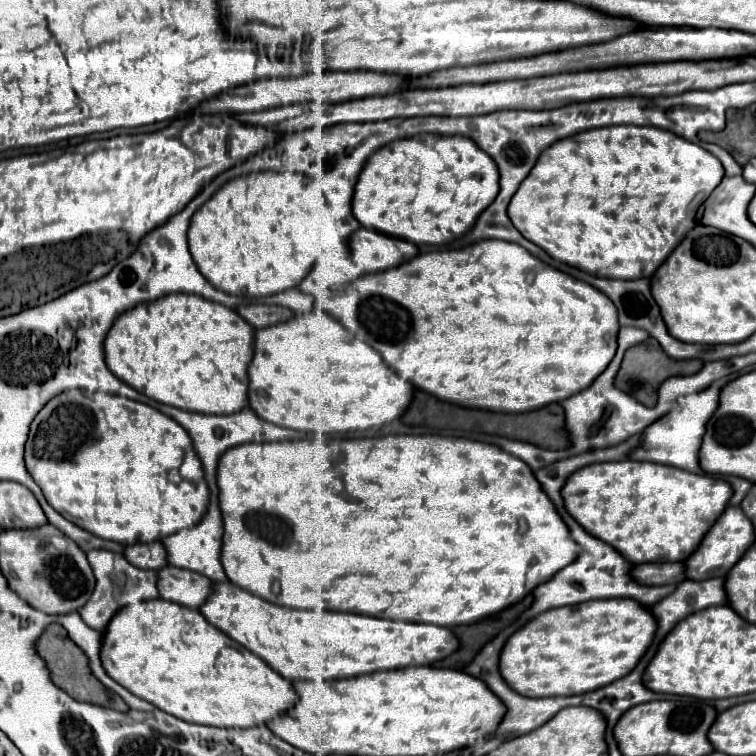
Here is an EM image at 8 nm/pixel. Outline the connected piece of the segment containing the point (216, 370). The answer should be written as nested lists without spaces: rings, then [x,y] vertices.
[[[169,294],[169,298],[135,306],[117,318],[105,338],[105,362],[119,380],[161,404],[201,414],[235,414],[249,406],[247,368],[253,356],[253,342],[255,328],[235,310],[193,294]]]

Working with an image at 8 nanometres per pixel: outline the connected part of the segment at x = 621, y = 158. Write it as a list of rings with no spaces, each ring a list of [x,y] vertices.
[[[607,126],[585,130],[581,134],[575,134],[573,138],[565,138],[561,142],[555,142],[555,146],[549,146],[545,154],[541,154],[537,166],[533,166],[529,178],[519,186],[517,194],[513,196],[513,202],[509,204],[509,218],[513,218],[513,224],[521,234],[525,234],[527,240],[541,246],[551,258],[565,262],[569,266],[575,266],[579,270],[585,270],[589,274],[595,274],[599,278],[619,278],[619,280],[633,280],[633,278],[651,278],[655,270],[665,262],[665,258],[679,246],[679,242],[685,238],[685,234],[695,226],[695,212],[689,210],[689,204],[693,199],[707,199],[711,192],[725,176],[725,170],[721,162],[703,150],[701,146],[673,134],[665,132],[661,128],[637,128],[637,126]]]

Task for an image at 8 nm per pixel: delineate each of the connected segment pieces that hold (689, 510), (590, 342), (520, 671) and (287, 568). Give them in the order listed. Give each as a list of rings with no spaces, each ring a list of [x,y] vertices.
[[[601,462],[589,464],[567,478],[563,486],[565,508],[577,522],[595,538],[609,542],[625,560],[631,564],[643,562],[685,562],[701,544],[707,530],[725,512],[733,488],[721,478],[711,478],[705,474],[691,474],[673,466],[653,464],[653,462]]]
[[[485,240],[485,242],[475,242],[461,250],[435,250],[435,252],[419,254],[417,258],[409,260],[401,268],[397,266],[381,274],[367,274],[359,278],[357,282],[343,286],[341,290],[325,290],[315,296],[315,304],[323,312],[331,314],[337,322],[341,322],[355,338],[361,338],[363,342],[373,346],[373,350],[377,350],[383,356],[389,368],[401,374],[401,378],[413,382],[413,386],[417,386],[419,390],[425,390],[445,402],[453,402],[453,404],[467,406],[467,408],[481,408],[489,412],[519,414],[519,412],[539,410],[555,402],[563,402],[565,398],[589,388],[595,382],[595,378],[607,368],[607,364],[611,362],[617,350],[617,334],[619,334],[617,308],[605,294],[601,294],[601,290],[565,272],[551,268],[549,264],[531,256],[523,246],[517,246],[505,240]]]
[[[631,598],[589,600],[553,608],[517,630],[501,652],[501,676],[523,696],[573,696],[597,690],[629,674],[657,632],[653,612]]]
[[[315,433],[313,440],[285,440],[285,442],[267,442],[267,444],[253,444],[251,442],[251,444],[243,444],[243,446],[237,446],[233,450],[227,450],[221,456],[221,462],[219,462],[219,468],[217,468],[217,484],[219,484],[219,490],[221,490],[221,512],[223,512],[223,528],[225,528],[223,548],[221,548],[221,562],[223,562],[223,568],[225,568],[227,578],[235,586],[239,586],[239,588],[243,588],[243,590],[247,590],[247,592],[251,592],[251,594],[267,600],[267,602],[273,602],[277,606],[285,606],[285,608],[307,608],[307,610],[321,608],[325,612],[351,612],[367,616],[381,616],[381,618],[389,618],[389,620],[407,620],[407,622],[431,620],[437,626],[459,626],[459,624],[473,624],[473,622],[477,622],[481,618],[487,618],[491,614],[497,614],[497,612],[501,612],[501,610],[505,610],[505,608],[521,602],[537,586],[541,586],[543,582],[547,582],[549,578],[553,578],[553,574],[557,574],[561,568],[569,566],[569,562],[575,562],[575,558],[579,554],[579,546],[577,546],[577,542],[573,542],[573,538],[569,534],[569,528],[565,526],[565,522],[557,514],[553,502],[547,498],[545,490],[541,488],[541,484],[533,476],[531,468],[523,460],[519,460],[519,458],[503,452],[499,446],[477,442],[477,440],[469,440],[469,438],[465,437],[446,436],[442,434],[397,434],[361,439],[344,439],[340,437],[340,439],[333,440],[331,436]]]

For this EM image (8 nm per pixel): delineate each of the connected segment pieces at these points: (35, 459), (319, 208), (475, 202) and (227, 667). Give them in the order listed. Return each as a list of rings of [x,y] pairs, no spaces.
[[[75,390],[51,398],[31,424],[25,444],[25,464],[49,504],[69,518],[69,522],[77,522],[83,530],[123,546],[163,540],[191,528],[201,522],[209,506],[203,464],[189,434],[173,418],[123,396]]]
[[[257,172],[257,174],[247,174],[241,178],[235,178],[231,182],[227,182],[225,186],[221,186],[221,190],[207,202],[207,206],[201,206],[199,212],[193,216],[193,222],[189,226],[189,248],[191,248],[191,256],[199,268],[199,272],[219,290],[231,294],[231,296],[239,296],[239,298],[263,298],[263,296],[273,296],[279,294],[283,290],[295,288],[299,286],[299,282],[309,274],[309,270],[313,268],[313,264],[319,258],[319,246],[317,246],[317,238],[321,236],[323,230],[333,230],[333,218],[329,212],[329,206],[325,202],[325,196],[319,194],[317,190],[309,190],[311,182],[309,178],[305,178],[303,174],[279,174],[279,172]]]
[[[423,134],[417,138],[391,142],[389,146],[377,150],[373,158],[369,158],[355,186],[353,216],[361,222],[361,226],[369,230],[377,230],[395,238],[405,238],[413,244],[445,244],[465,236],[477,222],[479,214],[497,198],[497,194],[497,166],[471,138]]]
[[[161,598],[119,610],[117,618],[109,622],[101,654],[103,666],[115,682],[125,686],[131,694],[145,698],[159,710],[193,724],[215,728],[255,728],[279,718],[297,702],[297,692],[289,680],[279,676],[265,662],[261,662],[259,656],[253,656],[241,644],[209,624],[199,610]]]

